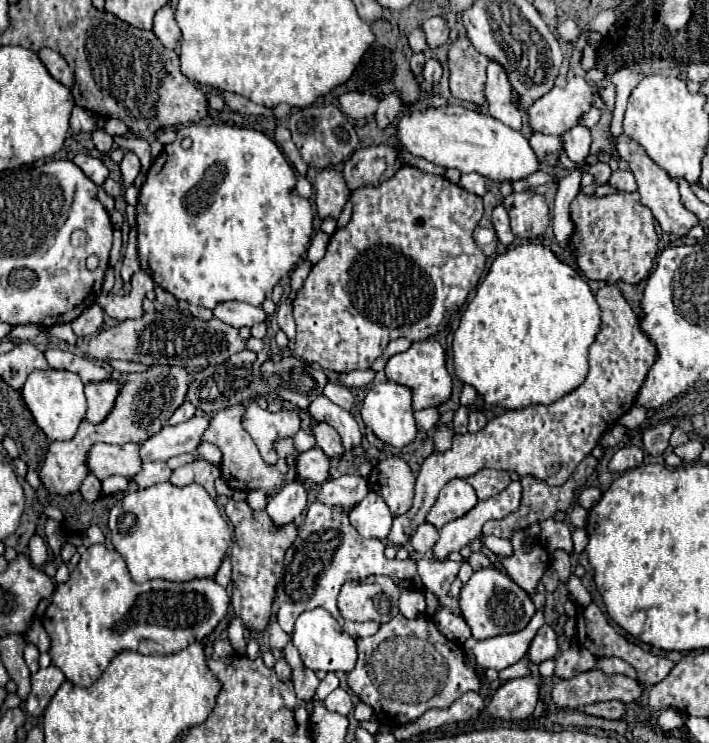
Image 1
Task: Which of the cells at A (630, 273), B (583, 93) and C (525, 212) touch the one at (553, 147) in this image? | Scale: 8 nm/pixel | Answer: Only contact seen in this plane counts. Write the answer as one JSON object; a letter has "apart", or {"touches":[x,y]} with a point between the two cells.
{"A":"apart","B":{"touches":[546,134]},"C":"apart"}

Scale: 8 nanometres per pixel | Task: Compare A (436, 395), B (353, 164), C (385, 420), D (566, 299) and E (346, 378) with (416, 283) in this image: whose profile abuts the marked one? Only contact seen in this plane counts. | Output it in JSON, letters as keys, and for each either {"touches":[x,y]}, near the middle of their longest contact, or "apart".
{"A":{"touches":[423,339]},"B":{"touches":[382,182]},"C":"apart","D":{"touches":[478,282]},"E":{"touches":[355,369]}}

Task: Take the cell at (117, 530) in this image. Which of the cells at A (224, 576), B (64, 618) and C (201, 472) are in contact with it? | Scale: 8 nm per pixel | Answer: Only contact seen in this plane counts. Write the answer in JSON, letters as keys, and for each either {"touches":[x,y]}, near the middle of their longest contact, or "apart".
{"A":{"touches":[220,566]},"B":{"touches":[155,578]},"C":{"touches":[193,483]}}

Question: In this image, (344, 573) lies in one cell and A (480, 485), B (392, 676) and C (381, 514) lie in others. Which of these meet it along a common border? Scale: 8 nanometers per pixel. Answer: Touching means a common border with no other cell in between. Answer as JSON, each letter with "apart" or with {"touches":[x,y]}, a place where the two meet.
{"A":"apart","B":{"touches":[369,635]},"C":{"touches":[359,533]}}

